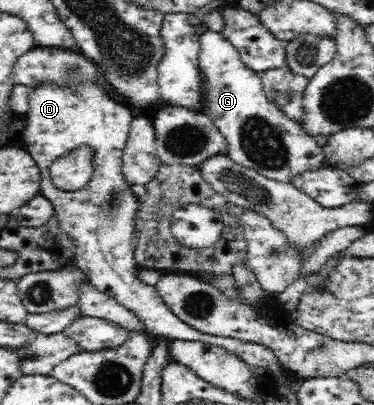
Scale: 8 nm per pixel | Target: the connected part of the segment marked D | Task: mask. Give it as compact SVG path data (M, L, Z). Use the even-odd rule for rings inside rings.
M41 85L39 88L31 90L27 115L29 124L23 129L23 141L28 146L28 153L35 159L39 170L41 170L41 175L43 176L42 195L59 210L59 215L57 216L60 217L61 226L76 241L77 258L75 263L89 275L92 285L103 293L107 293L119 300L125 307L137 312L141 320L147 324L150 336L165 336L170 340L203 340L219 344L229 351L235 352L243 361L252 365L253 369L256 369L262 376L274 379L279 374L288 384L290 377L280 373L281 364L272 347L257 342L243 341L237 337L214 336L195 329L192 325L181 321L169 309L169 306L162 300L156 286L147 285L139 279L139 267L134 259L133 231L133 216L138 205L135 202L136 196L130 191L130 185L123 180L121 173L122 156L136 116L135 113L131 113L125 105L118 104L109 97L104 97L100 93L100 89L97 89L94 85L87 85L79 92L73 93L66 89ZM79 148L89 149L89 152L93 154L90 163L90 168L92 169L90 181L85 187L71 192L60 189L52 181L50 169L61 157L69 156Z

